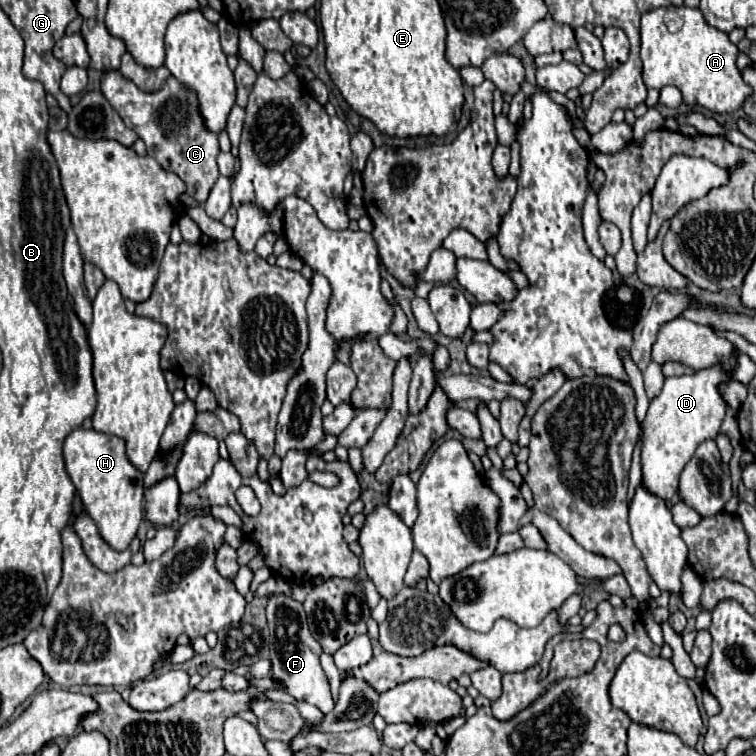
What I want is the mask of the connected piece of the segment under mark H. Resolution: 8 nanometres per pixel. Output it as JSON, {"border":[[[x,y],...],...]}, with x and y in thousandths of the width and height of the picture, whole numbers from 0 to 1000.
{"border":[[[103,565],[85,583],[85,610],[108,668],[127,689],[132,708],[148,726],[164,729],[180,710],[190,687],[190,628],[172,612],[167,602],[167,583],[127,567]]]}

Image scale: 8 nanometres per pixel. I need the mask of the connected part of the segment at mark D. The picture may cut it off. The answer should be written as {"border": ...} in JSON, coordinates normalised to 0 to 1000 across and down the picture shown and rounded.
{"border":[[[947,480],[937,488],[926,488],[915,496],[902,496],[902,499],[886,499],[878,504],[876,520],[870,522],[870,528],[860,530],[857,538],[857,549],[852,557],[852,591],[849,591],[849,639],[852,644],[857,644],[860,652],[876,657],[878,663],[886,663],[894,649],[897,649],[897,631],[905,620],[905,615],[913,610],[913,604],[918,602],[921,591],[934,583],[934,581],[944,581],[952,570],[952,562],[958,557],[963,533],[958,530],[955,520],[952,520],[952,509],[968,504],[971,488],[960,488],[955,480]]]}

